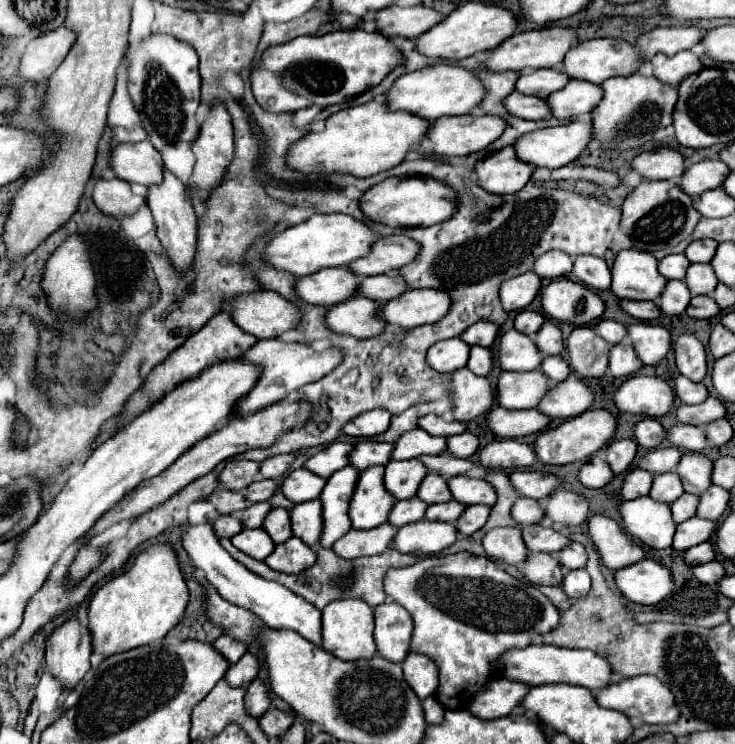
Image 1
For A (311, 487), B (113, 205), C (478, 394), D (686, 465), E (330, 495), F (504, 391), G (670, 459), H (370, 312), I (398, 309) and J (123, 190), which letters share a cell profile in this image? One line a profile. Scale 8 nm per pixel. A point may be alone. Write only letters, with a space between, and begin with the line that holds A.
A
B J
C
D
E
F
G
H
I

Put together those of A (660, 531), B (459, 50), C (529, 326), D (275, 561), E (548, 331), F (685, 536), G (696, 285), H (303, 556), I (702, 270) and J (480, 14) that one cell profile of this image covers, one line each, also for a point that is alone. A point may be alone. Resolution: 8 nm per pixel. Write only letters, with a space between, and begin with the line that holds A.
A
B J
C
D H
E
F
G I

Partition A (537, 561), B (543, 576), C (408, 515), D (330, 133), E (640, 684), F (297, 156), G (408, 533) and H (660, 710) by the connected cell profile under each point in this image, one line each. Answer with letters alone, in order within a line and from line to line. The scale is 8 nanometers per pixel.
A B
C
D F
E H
G

